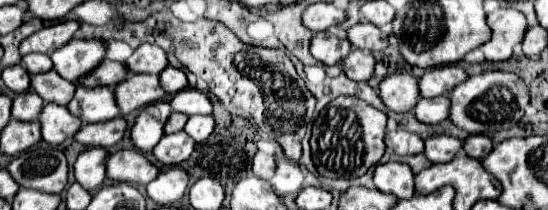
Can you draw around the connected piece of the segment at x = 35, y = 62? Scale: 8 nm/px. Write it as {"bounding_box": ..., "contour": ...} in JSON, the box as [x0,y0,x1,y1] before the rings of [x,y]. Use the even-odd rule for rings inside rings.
{"bounding_box":[22,54,52,74],"contour":[[[26,54],[22,58],[22,64],[26,66],[26,70],[30,74],[40,74],[40,72],[52,70],[52,60],[46,54]]]}

